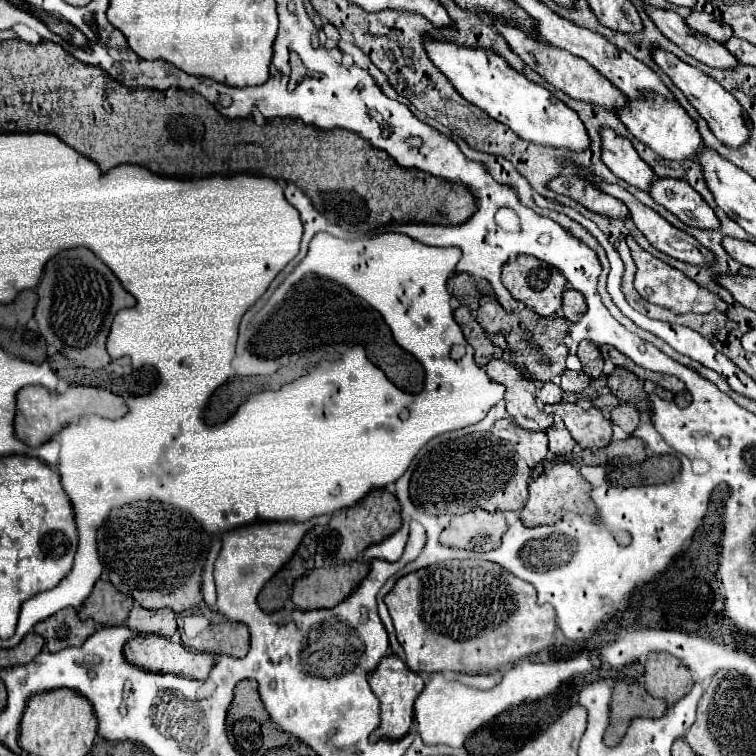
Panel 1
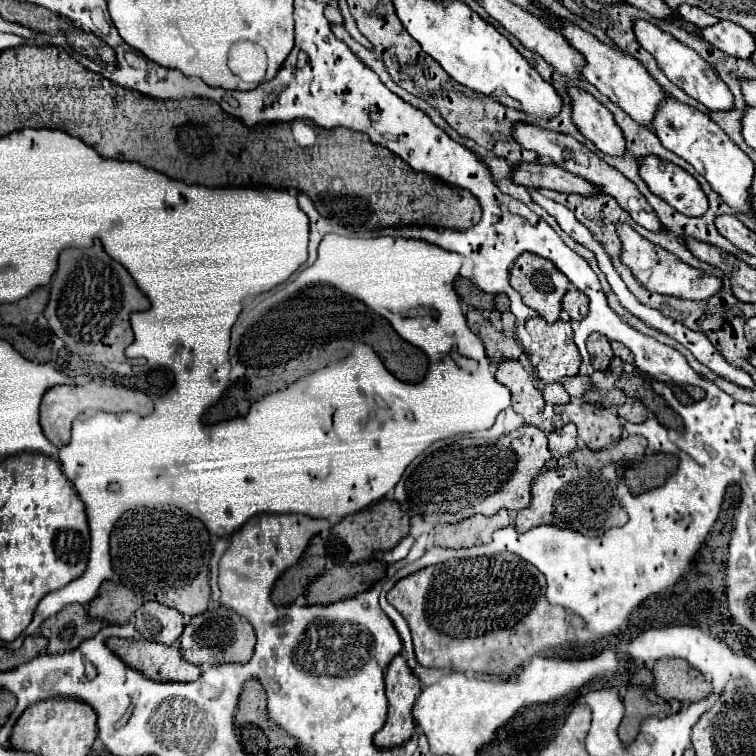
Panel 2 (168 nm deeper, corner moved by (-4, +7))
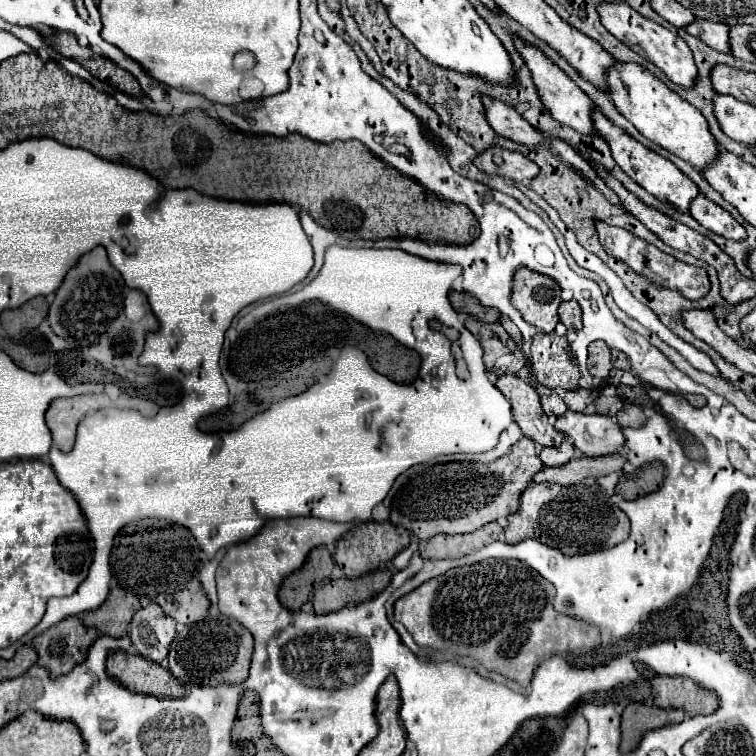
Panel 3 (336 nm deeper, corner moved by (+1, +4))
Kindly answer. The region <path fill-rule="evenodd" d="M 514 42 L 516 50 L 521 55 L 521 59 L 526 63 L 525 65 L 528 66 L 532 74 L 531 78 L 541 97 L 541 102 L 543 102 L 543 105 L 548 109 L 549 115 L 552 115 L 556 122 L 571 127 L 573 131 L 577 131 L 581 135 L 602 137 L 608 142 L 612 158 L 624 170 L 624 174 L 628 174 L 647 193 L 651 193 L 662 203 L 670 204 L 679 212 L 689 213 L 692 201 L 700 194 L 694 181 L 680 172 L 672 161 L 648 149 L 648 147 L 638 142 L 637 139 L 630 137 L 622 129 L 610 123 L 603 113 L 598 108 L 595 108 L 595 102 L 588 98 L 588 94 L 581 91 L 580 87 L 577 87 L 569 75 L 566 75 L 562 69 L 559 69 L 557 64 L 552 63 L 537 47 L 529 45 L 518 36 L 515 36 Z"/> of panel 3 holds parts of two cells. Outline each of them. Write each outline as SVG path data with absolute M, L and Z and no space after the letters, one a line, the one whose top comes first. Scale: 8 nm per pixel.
M515 36L514 39L516 50L519 51L521 59L528 66L531 72L531 78L535 84L541 102L548 109L549 115L552 115L556 122L571 127L573 131L577 131L578 134L595 136L595 123L592 122L592 113L595 111L595 102L588 98L588 94L581 91L580 87L577 87L576 83L572 81L569 75L566 75L562 69L557 67L557 64L542 53L537 47L529 45L522 38Z
M595 108L591 117L592 122L595 123L595 136L600 136L608 142L609 149L612 152L612 158L614 158L615 163L624 170L624 174L628 174L631 179L636 181L638 185L641 185L647 193L651 193L662 203L666 202L670 204L679 212L689 213L689 207L691 207L692 201L700 194L694 181L680 172L672 161L648 149L648 147L638 142L637 139L630 137L630 135L627 135L622 129L610 123L598 108Z

